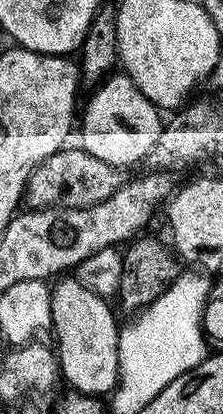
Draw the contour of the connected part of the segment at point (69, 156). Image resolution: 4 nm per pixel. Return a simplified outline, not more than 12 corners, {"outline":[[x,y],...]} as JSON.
{"outline":[[67,145],[30,174],[34,209],[100,205],[123,168]]}

